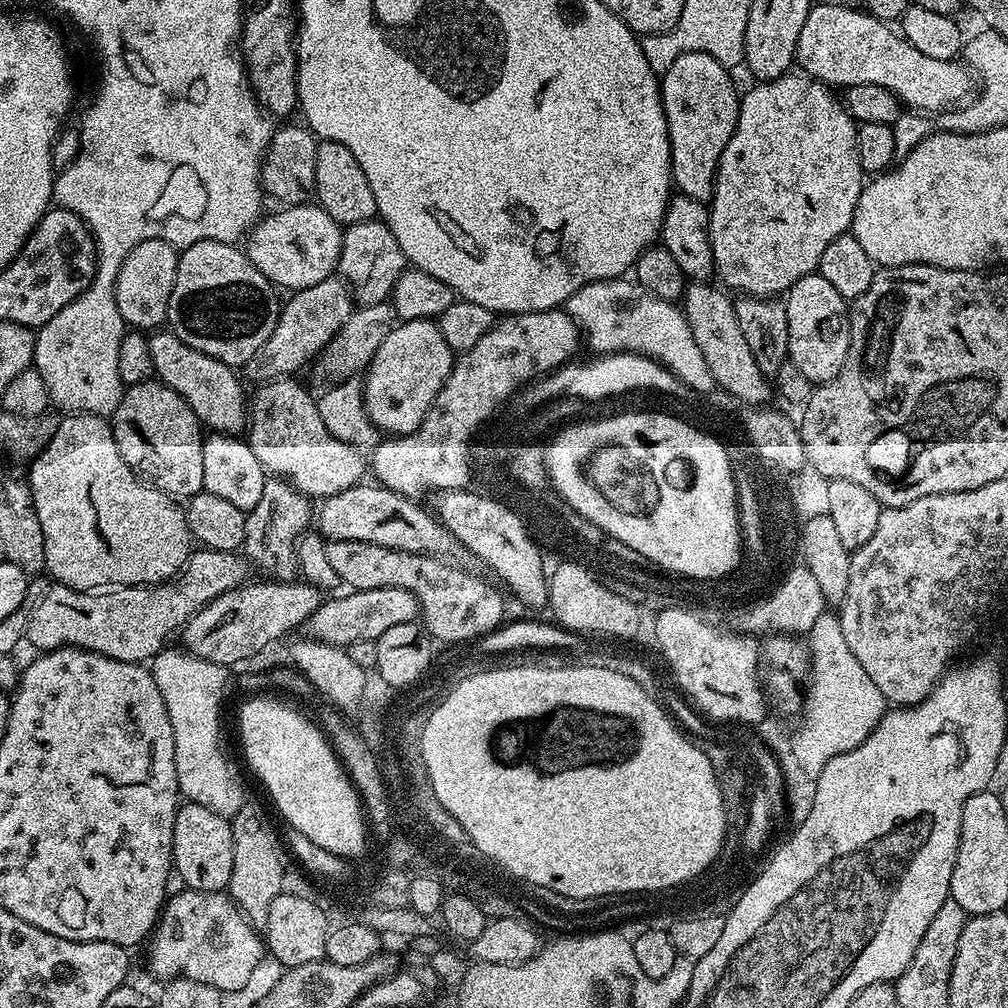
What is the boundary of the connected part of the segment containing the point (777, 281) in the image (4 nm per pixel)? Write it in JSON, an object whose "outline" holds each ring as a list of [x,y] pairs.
{"outline":[[[785,74],[776,80],[753,83],[753,88],[740,96],[738,122],[734,126],[734,134],[730,142],[726,142],[726,150],[722,150],[720,167],[716,170],[716,185],[712,191],[708,213],[708,233],[710,234],[714,272],[717,277],[720,275],[725,280],[723,283],[729,289],[737,288],[737,293],[745,296],[776,298],[787,293],[788,289],[794,286],[794,282],[798,282],[803,276],[813,275],[819,269],[826,246],[830,246],[834,238],[845,235],[851,229],[854,210],[858,206],[858,198],[866,183],[866,173],[860,169],[856,153],[858,124],[853,120],[848,109],[844,107],[841,97],[835,96],[832,93],[835,91],[829,85],[821,84],[820,81],[811,79],[807,75],[792,75]]]}

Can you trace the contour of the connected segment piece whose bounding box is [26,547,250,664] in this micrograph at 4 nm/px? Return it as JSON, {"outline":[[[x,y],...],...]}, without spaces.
{"outline":[[[201,547],[193,551],[179,576],[162,584],[116,586],[111,590],[81,590],[52,586],[31,609],[27,643],[40,652],[55,648],[81,648],[118,662],[144,664],[165,651],[168,639],[202,606],[249,579],[250,565],[239,551],[216,552]]]}

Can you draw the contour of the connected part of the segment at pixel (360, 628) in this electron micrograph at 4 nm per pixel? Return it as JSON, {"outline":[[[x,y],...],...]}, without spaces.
{"outline":[[[386,586],[374,590],[348,590],[345,596],[325,599],[314,614],[310,614],[306,625],[307,635],[339,648],[347,648],[354,642],[377,640],[393,626],[411,624],[420,616],[420,603],[410,590]]]}

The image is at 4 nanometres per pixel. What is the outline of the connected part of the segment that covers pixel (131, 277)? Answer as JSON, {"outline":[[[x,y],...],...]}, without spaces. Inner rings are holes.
{"outline":[[[163,238],[138,242],[134,250],[126,254],[126,262],[122,262],[122,270],[118,270],[114,298],[118,314],[122,314],[129,329],[156,330],[167,321],[170,294],[174,294],[174,278],[178,274],[179,261],[178,249]]]}

